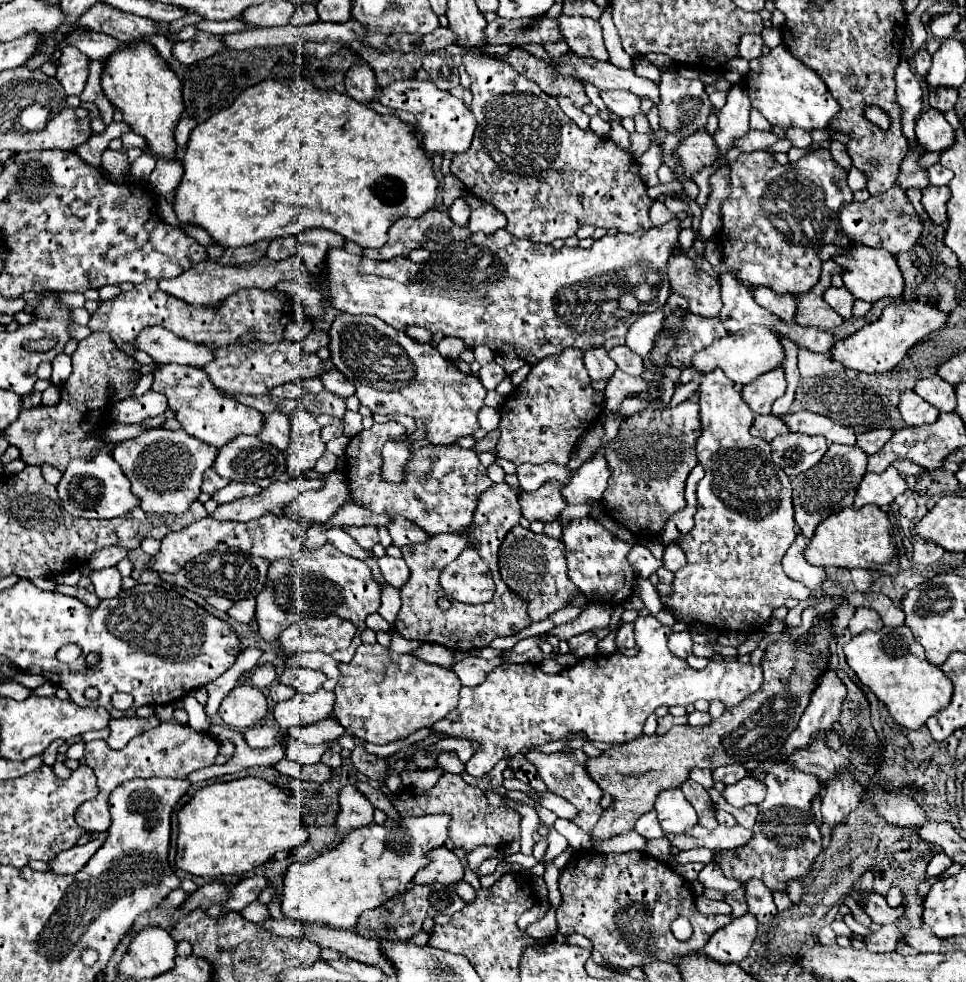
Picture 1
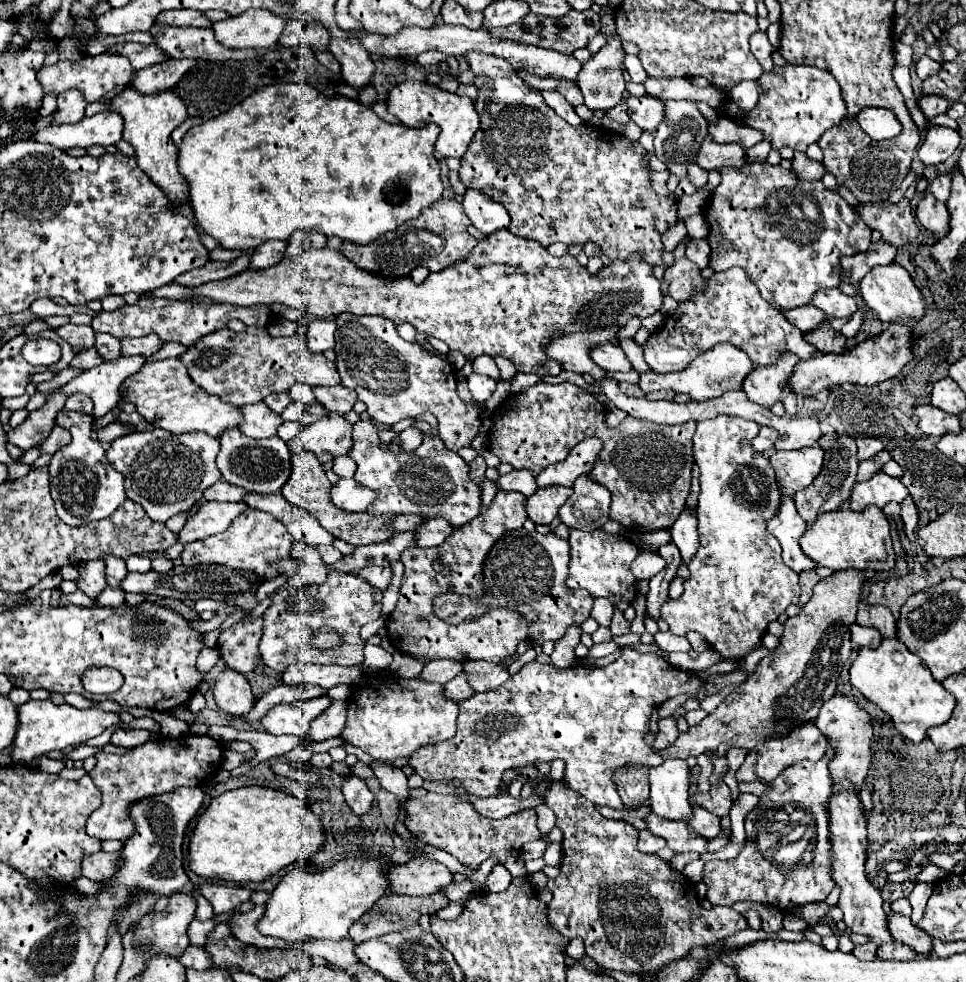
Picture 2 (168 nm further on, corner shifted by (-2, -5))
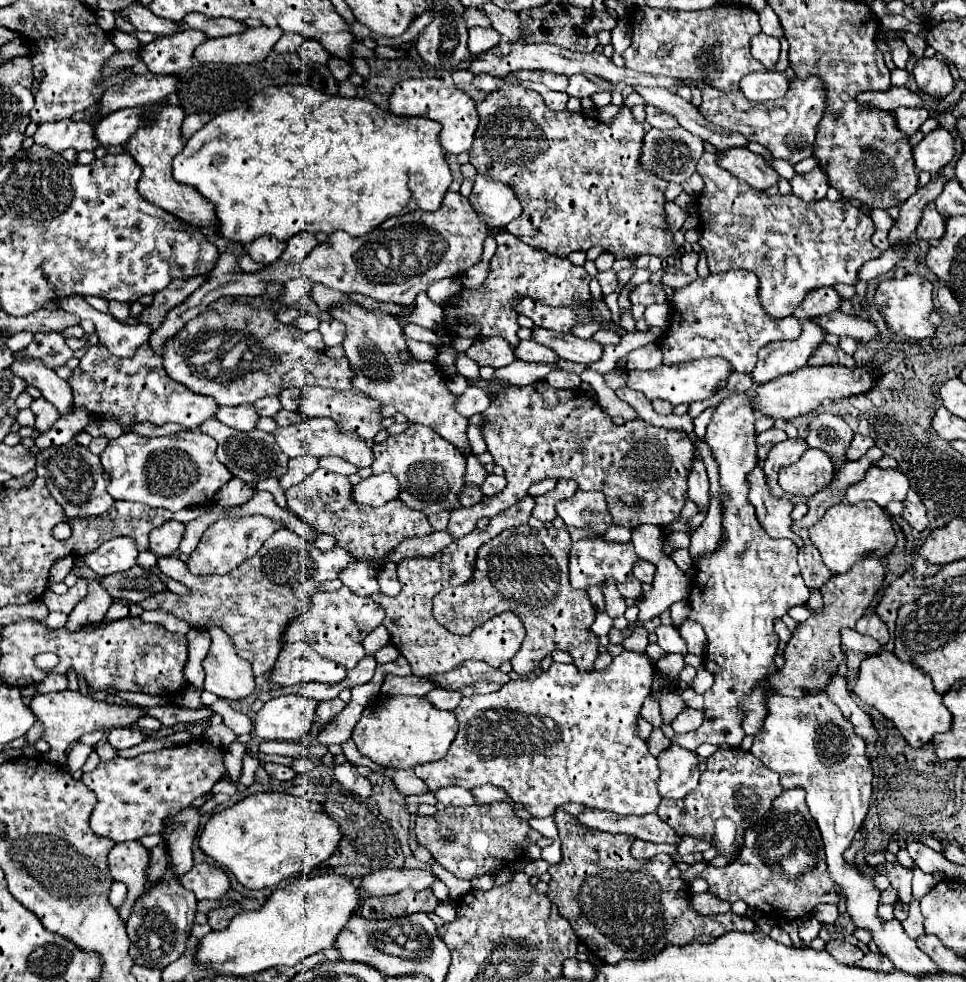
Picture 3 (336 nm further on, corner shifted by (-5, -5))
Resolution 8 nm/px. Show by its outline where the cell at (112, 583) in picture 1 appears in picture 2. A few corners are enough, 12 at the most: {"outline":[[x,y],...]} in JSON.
{"outline":[[104,556],[106,582],[110,588],[120,588],[126,568],[124,560]]}

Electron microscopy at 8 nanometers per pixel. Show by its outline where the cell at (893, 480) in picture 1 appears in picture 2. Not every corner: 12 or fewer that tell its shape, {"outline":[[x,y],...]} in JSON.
{"outline":[[878,472],[856,484],[850,508],[884,508],[902,502],[908,490],[898,478]]}

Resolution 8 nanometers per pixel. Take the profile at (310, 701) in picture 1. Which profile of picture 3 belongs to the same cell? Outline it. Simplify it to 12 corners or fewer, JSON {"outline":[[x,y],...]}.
{"outline":[[279,696],[257,712],[261,740],[297,742],[317,702]]}

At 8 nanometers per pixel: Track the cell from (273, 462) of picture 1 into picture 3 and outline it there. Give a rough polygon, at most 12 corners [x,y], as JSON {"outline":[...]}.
{"outline":[[219,420],[199,430],[217,440],[217,458],[249,482],[287,472],[287,456],[261,430]]}

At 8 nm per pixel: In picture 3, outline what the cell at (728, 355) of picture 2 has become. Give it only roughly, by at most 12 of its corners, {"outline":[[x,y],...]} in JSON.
{"outline":[[727,360],[629,370],[627,386],[673,406],[705,400]]}

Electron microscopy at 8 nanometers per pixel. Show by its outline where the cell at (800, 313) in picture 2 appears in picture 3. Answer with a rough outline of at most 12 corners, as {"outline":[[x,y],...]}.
{"outline":[[843,312],[815,318],[829,334],[851,336],[857,342],[879,338],[867,316]]}

